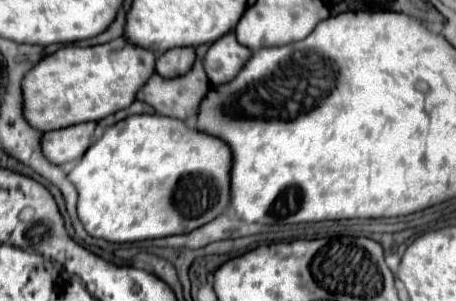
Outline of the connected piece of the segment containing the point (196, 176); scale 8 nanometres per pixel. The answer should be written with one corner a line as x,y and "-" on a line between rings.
131,115
95,141
69,179
79,191
77,213
93,237
127,243
193,231
219,217
231,199
231,149
175,117

